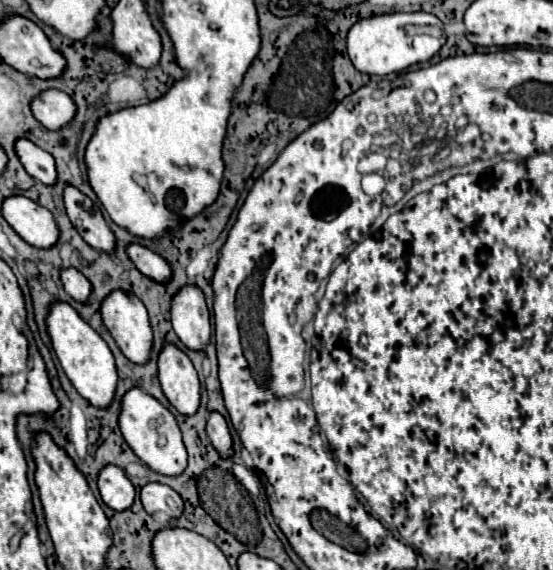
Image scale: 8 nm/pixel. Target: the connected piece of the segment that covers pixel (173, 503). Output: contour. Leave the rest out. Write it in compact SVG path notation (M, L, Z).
M150 482L144 484L140 490L140 500L146 512L166 512L168 516L180 516L184 510L184 502L178 496L178 492L174 492L170 486L160 484L160 482Z

